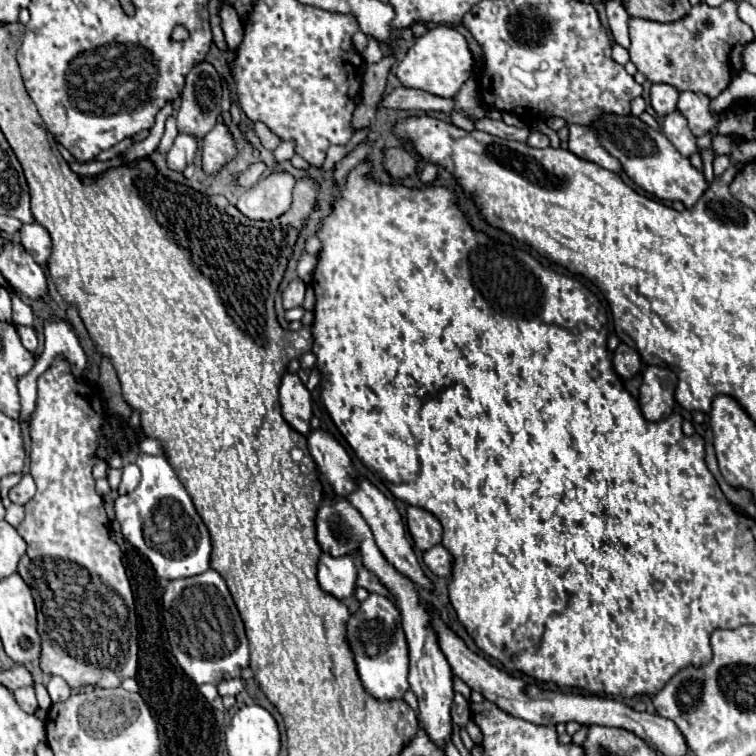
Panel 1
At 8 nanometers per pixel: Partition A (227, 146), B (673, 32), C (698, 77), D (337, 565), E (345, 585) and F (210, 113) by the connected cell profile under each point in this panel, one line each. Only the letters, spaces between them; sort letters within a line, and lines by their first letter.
A
B C
D E
F

